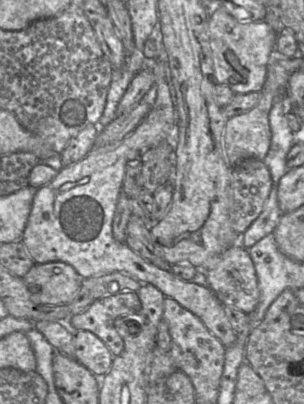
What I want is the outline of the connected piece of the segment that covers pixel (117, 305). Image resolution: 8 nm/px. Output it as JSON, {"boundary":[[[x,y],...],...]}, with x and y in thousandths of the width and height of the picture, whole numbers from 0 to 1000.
{"boundary":[[[398,723],[309,748],[270,775],[230,782],[224,800],[253,819],[286,817],[326,834],[372,881],[391,879],[408,844],[378,814],[378,790],[464,762],[447,723]]]}

